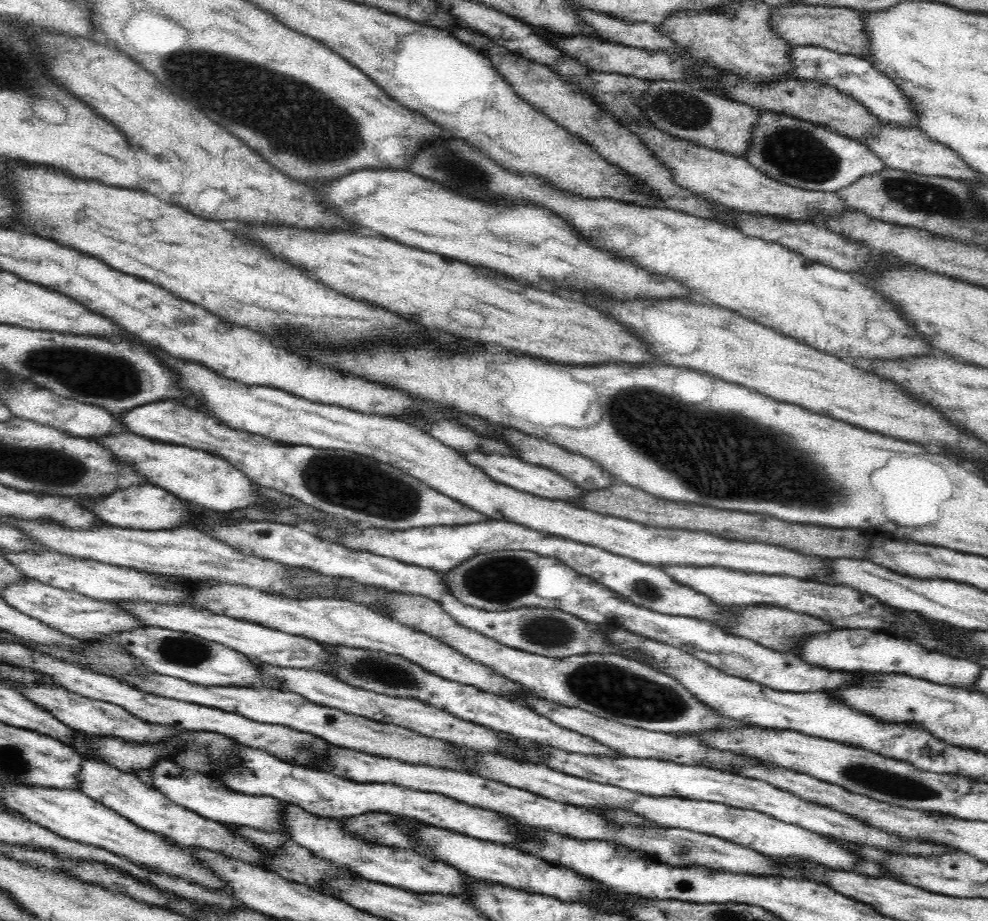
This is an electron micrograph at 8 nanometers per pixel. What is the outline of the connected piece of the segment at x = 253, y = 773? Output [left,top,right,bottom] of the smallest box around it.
[221,743,527,848]

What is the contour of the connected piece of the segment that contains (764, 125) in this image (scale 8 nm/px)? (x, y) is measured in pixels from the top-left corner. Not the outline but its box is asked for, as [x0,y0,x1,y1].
[743,111,885,193]

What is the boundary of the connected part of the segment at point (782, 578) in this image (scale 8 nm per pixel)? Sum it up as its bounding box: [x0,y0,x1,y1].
[658,566,964,657]

